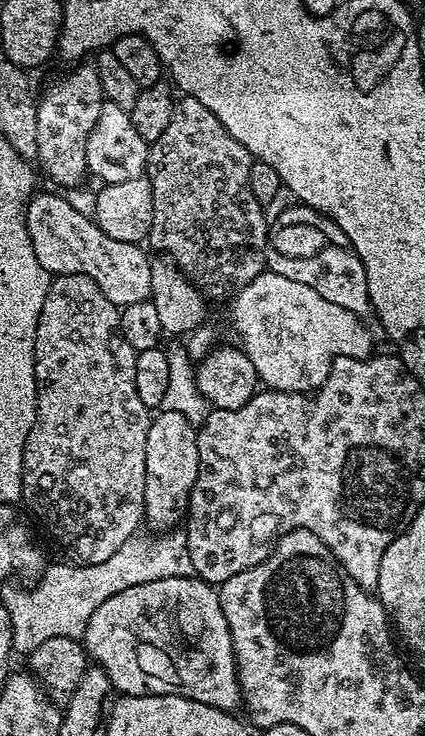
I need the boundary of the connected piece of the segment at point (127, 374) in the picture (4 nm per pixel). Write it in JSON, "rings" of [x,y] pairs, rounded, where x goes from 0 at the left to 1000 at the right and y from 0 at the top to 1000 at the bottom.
{"rings":[[[155,372],[153,375],[132,375],[115,385],[113,398],[108,399],[108,410],[99,410],[99,427],[89,427],[89,448],[85,450],[85,572],[75,575],[75,583],[59,591],[61,606],[56,607],[56,643],[52,644],[52,685],[59,685],[89,705],[104,711],[104,717],[162,750],[172,762],[191,766],[228,766],[231,764],[249,764],[249,758],[259,758],[259,753],[268,753],[268,747],[278,747],[278,742],[287,742],[287,736],[296,736],[296,731],[322,727],[332,721],[329,712],[341,711],[339,705],[339,662],[344,660],[344,595],[348,586],[358,577],[358,565],[353,557],[334,546],[334,541],[325,541],[325,530],[315,526],[315,492],[320,490],[322,478],[306,470],[306,465],[296,465],[296,459],[282,447],[282,420],[273,417],[268,410],[259,410],[259,405],[249,405],[249,399],[240,399],[240,394],[231,394],[231,389],[212,378],[202,378],[193,372]]]}

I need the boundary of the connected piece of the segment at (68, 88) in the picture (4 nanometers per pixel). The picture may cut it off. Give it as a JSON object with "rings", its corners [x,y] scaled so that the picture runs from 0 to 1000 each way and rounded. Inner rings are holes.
{"rings":[[[188,84],[162,98],[151,98],[85,136],[85,166],[89,190],[85,217],[92,232],[106,236],[141,255],[186,253],[209,238],[202,220],[202,188],[231,166],[231,149],[240,149],[249,126],[235,103],[216,87]],[[181,91],[181,92],[179,92]]]}

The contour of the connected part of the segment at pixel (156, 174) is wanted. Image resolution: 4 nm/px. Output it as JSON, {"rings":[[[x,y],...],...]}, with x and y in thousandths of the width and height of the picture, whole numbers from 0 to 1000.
{"rings":[[[426,129],[421,135],[407,140],[405,159],[391,171],[391,177],[381,177],[381,182],[369,190],[355,192],[348,204],[344,243],[353,247],[353,258],[362,269],[362,296],[358,298],[358,314],[348,317],[346,330],[351,333],[360,332],[360,334],[376,341],[369,344],[402,351],[414,363],[421,364],[464,391],[473,394],[487,394],[487,391],[492,391],[499,397],[518,397],[525,391],[562,394],[576,391],[591,380],[607,378],[626,368],[631,345],[635,341],[635,333],[631,330],[635,299],[621,295],[621,285],[626,285],[624,279],[612,276],[607,269],[591,261],[588,255],[588,231],[598,215],[579,204],[579,198],[569,198],[569,193],[553,190],[532,177],[532,171],[522,171],[522,166],[513,166],[508,156],[485,144],[475,144],[475,139],[466,139],[466,133]]]}

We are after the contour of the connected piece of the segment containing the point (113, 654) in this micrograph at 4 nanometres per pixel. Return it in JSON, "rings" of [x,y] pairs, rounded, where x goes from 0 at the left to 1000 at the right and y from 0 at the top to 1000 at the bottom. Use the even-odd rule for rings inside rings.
{"rings":[[[461,783],[381,785],[334,796],[306,796],[306,802],[249,813],[249,818],[212,834],[193,874],[209,893],[245,909],[275,942],[296,946],[435,946],[525,967],[567,961],[555,890],[541,851],[532,851],[532,834],[522,834],[515,803]]]}

